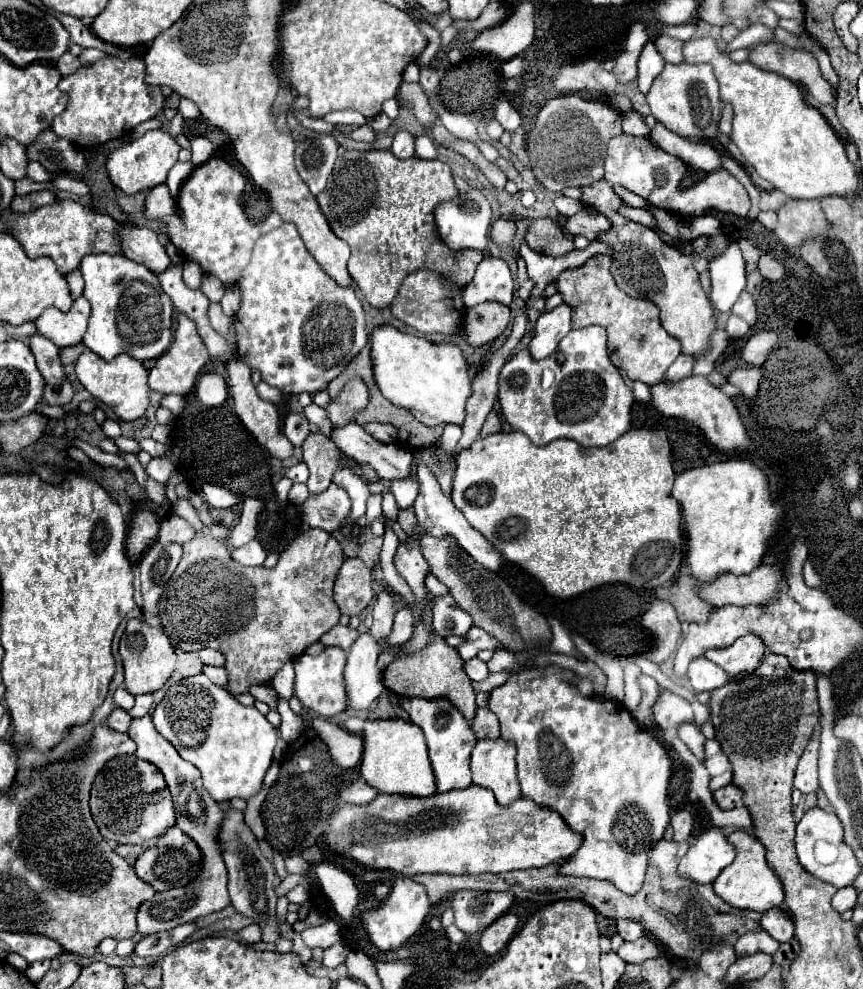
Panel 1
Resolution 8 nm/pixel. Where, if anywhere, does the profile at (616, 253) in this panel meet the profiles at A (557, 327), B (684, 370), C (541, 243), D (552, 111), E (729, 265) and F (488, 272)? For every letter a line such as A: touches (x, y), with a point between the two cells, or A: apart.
A: apart
B: touches (689, 354)
C: apart
D: touches (592, 183)
E: touches (711, 304)
F: apart

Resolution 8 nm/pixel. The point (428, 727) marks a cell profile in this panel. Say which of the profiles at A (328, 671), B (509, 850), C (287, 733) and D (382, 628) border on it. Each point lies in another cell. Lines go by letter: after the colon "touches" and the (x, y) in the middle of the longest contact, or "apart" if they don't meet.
A: apart
B: touches (454, 789)
C: apart
D: apart

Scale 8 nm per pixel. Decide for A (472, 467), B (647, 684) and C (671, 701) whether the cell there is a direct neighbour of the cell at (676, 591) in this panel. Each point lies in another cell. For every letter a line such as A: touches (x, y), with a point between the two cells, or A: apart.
A: touches (669, 583)
B: apart
C: apart

